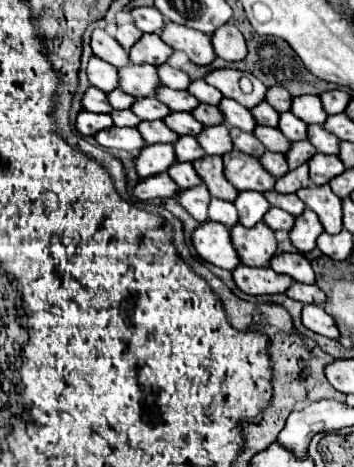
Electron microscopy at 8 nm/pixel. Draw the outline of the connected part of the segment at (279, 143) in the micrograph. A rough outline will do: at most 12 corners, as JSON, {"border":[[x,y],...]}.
{"border":[[257,126],[253,132],[267,150],[287,152],[291,142],[277,130]]}

